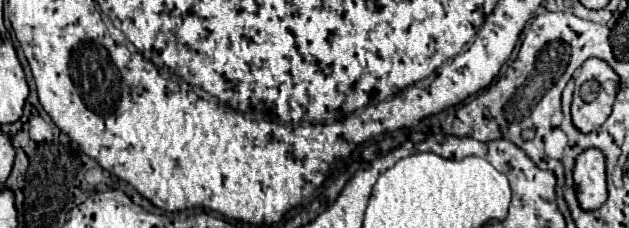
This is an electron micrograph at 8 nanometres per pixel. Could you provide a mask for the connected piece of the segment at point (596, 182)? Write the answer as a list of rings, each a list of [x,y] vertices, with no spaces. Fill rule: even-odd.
[[[589,148],[577,156],[573,168],[573,182],[577,190],[577,202],[583,210],[591,212],[605,204],[607,182],[605,182],[605,156],[597,148]]]

